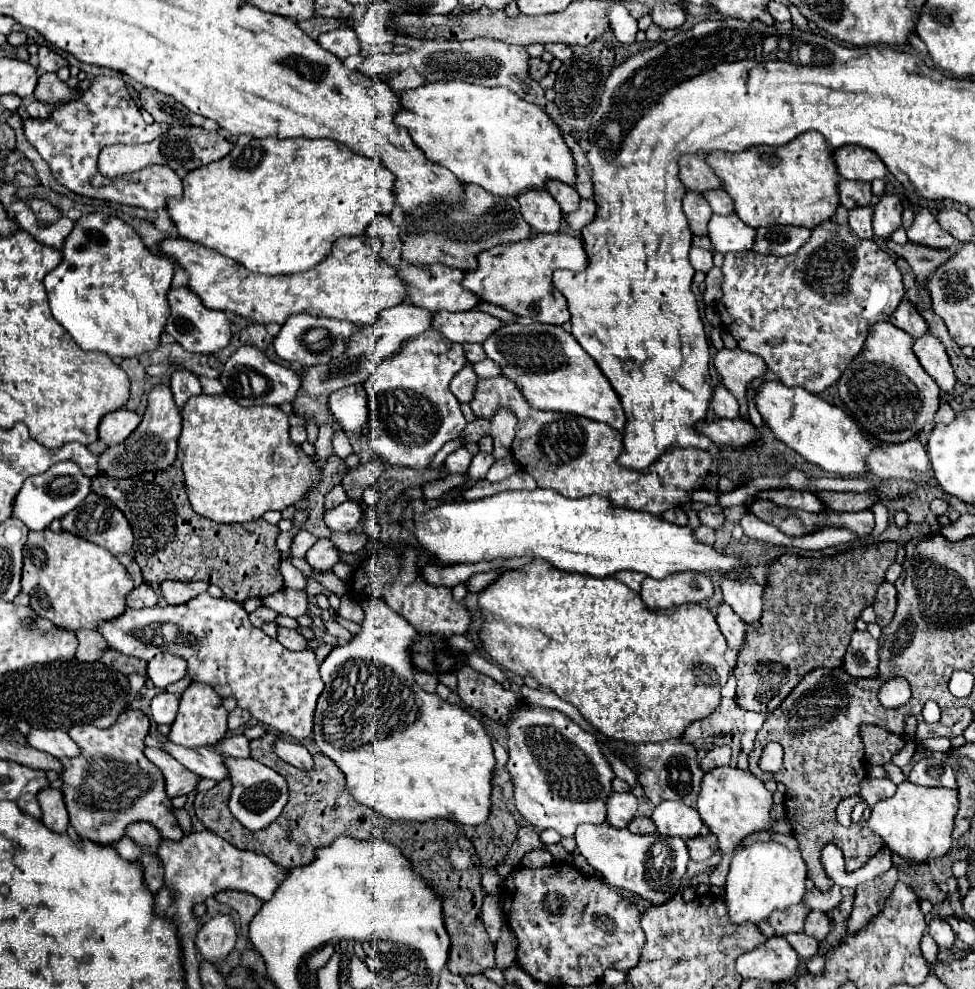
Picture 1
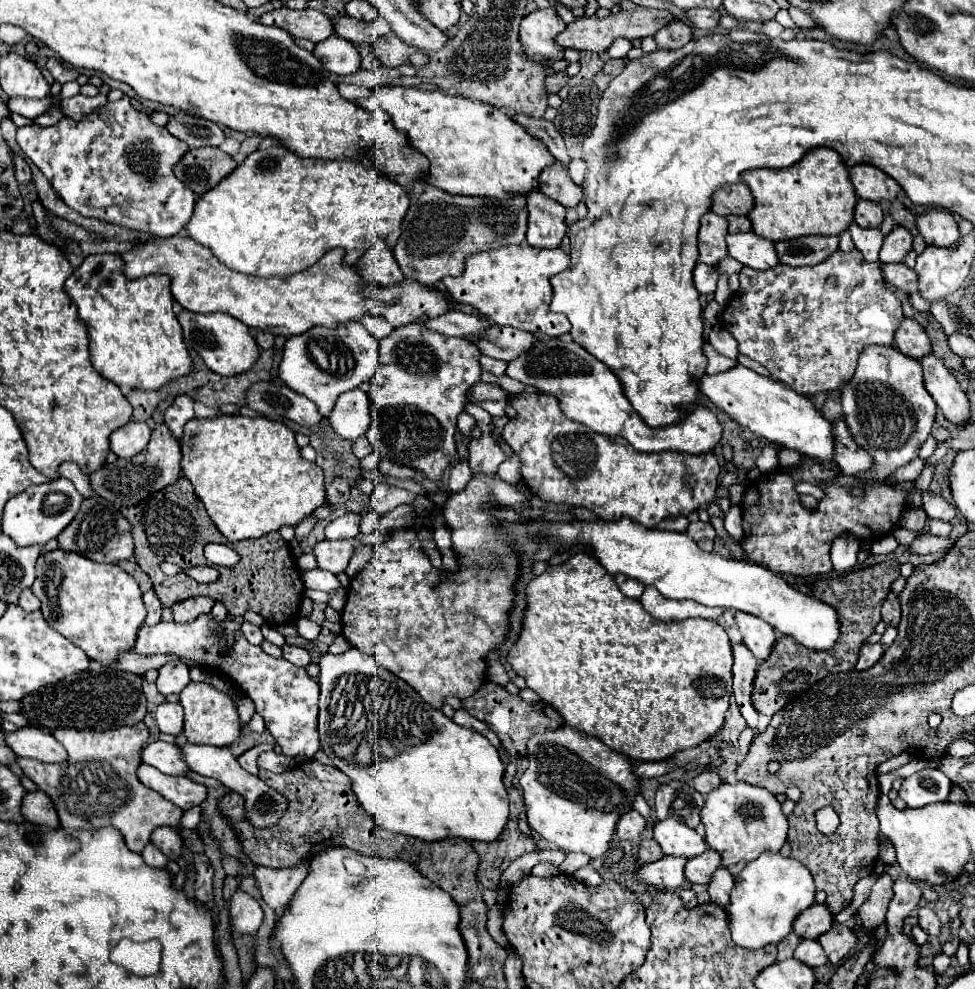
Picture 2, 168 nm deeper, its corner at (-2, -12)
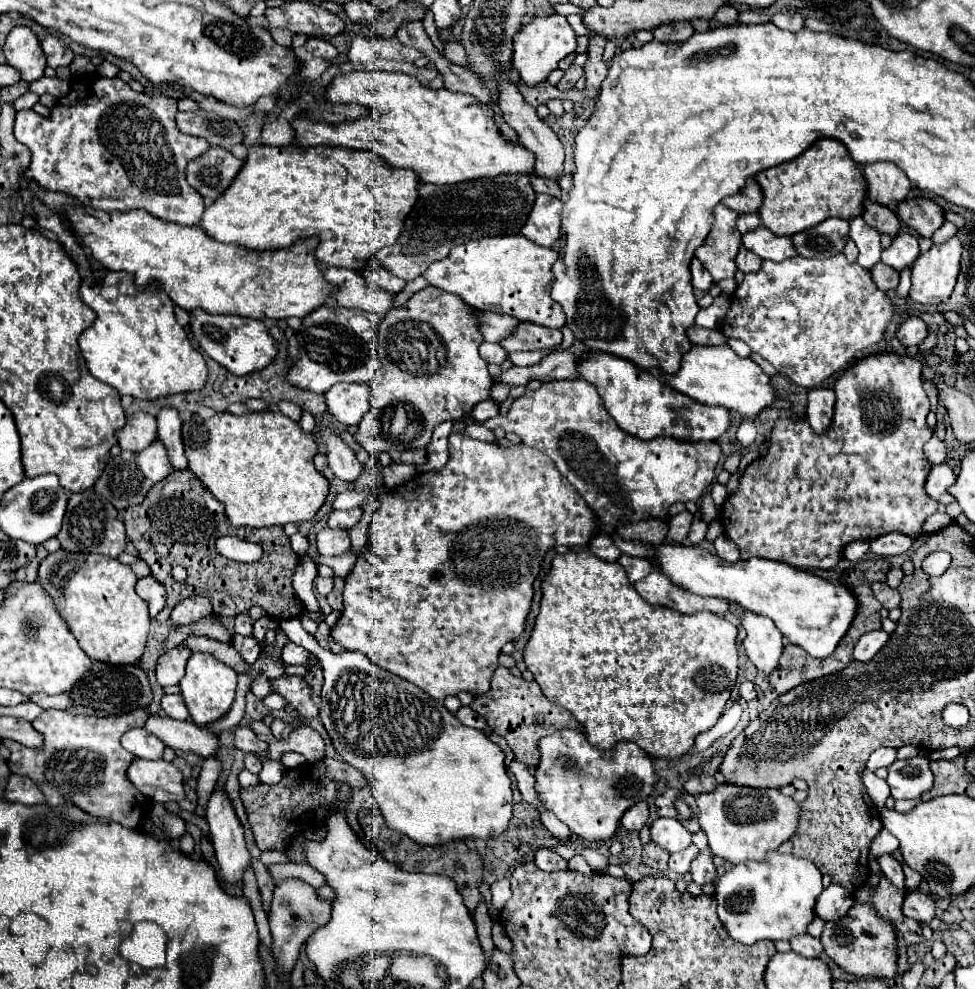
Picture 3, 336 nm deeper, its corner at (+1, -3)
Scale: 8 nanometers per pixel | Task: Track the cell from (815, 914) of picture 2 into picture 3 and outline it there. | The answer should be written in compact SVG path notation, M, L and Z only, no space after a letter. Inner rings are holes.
M830 884L822 890L820 898L816 900L816 916L824 922L836 922L840 920L848 908L854 904L854 898L850 892L846 892L838 884Z

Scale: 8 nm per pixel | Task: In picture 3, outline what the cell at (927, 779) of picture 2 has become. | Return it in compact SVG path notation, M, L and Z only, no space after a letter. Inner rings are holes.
M920 752L908 760L894 760L888 766L888 784L892 798L912 798L918 800L924 792L934 786L934 774L930 770L930 760Z

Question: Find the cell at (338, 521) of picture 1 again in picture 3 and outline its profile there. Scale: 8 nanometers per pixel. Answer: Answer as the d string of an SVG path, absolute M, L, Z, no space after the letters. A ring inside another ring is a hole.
M350 508L350 510L332 510L328 516L328 528L352 528L362 516L362 508Z

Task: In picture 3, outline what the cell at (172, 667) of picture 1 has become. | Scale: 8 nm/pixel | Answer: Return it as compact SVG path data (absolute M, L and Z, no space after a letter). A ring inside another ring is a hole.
M178 646L170 652L166 652L164 656L158 658L158 666L156 666L156 678L162 686L172 686L178 684L184 678L184 666L190 658L190 650L186 650L184 646Z

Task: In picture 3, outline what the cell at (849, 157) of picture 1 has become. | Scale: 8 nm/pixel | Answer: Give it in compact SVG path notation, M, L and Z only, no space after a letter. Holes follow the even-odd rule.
M876 162L872 166L864 166L868 196L878 204L888 204L890 200L904 200L910 194L910 180L900 172L900 168L888 162Z

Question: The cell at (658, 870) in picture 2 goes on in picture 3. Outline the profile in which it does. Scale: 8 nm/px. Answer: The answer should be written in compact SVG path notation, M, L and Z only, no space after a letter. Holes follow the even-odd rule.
M694 844L690 848L678 852L678 854L670 854L670 858L668 858L668 870L670 872L676 872L676 874L686 874L688 868L690 868L692 858L696 854L698 854L698 848Z

